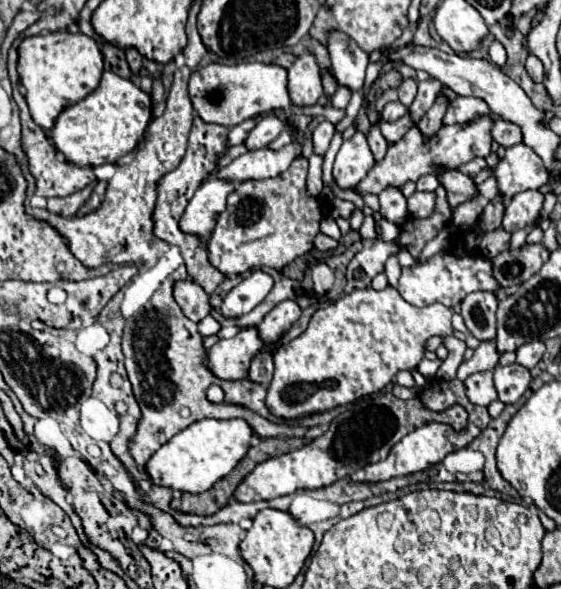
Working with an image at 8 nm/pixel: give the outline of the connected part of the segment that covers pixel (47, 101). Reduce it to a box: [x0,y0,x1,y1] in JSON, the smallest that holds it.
[17,31,103,131]

